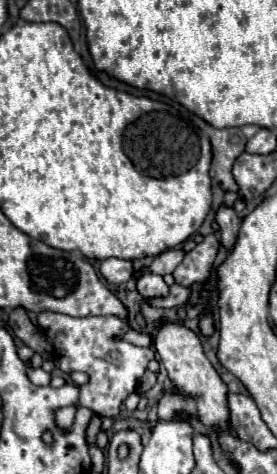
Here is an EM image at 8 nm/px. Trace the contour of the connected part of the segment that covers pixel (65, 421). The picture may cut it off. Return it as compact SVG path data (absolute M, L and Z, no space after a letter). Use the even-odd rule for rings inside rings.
M62 408L62 410L58 410L58 414L56 414L56 422L58 422L58 426L64 428L64 430L70 428L72 418L74 418L74 408Z

